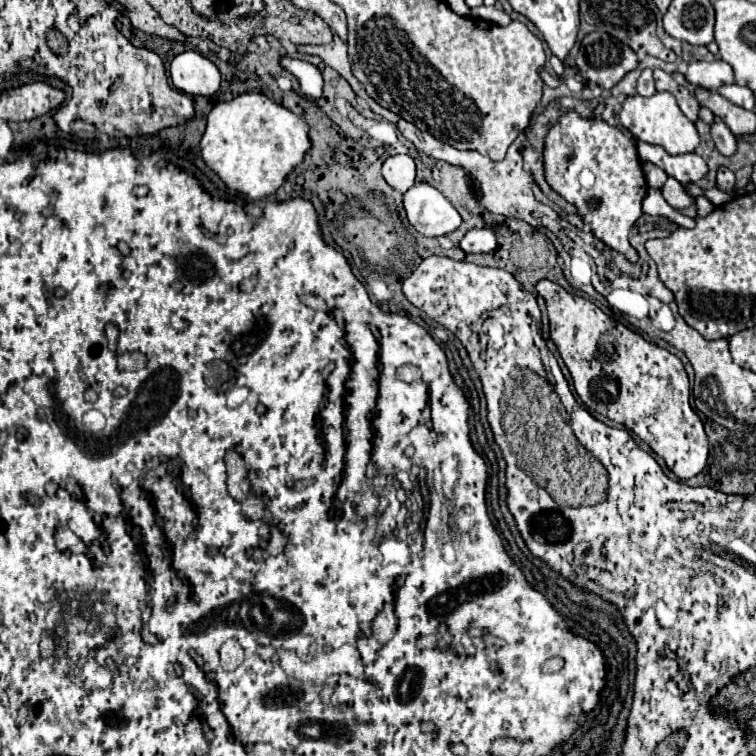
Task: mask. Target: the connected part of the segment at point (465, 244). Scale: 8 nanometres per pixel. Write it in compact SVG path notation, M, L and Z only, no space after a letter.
M474 228L464 234L460 248L464 252L474 252L474 254L492 252L496 248L496 236L490 228Z

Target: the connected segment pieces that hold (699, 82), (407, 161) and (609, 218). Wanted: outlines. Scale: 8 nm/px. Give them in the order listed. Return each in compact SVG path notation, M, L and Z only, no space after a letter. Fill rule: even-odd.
M714 60L714 62L690 62L686 78L694 86L702 86L708 90L718 90L720 86L734 84L734 72L730 64L724 60Z
M390 156L384 166L382 166L382 176L384 180L398 192L406 192L408 188L414 186L416 170L414 170L414 160L410 156Z
M568 112L546 136L544 166L548 184L578 208L582 220L590 222L594 236L622 252L630 262L636 262L636 250L628 242L628 230L642 214L642 200L648 186L636 148L624 132L606 122L586 120L576 112ZM590 198L598 200L594 210L588 206Z

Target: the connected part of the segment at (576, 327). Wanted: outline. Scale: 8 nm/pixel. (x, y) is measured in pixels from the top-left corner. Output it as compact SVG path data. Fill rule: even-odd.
M540 280L536 284L536 290L546 300L546 310L550 318L550 338L556 344L564 364L568 366L574 388L586 408L618 424L624 424L630 432L642 438L658 456L664 458L666 466L674 476L688 480L700 474L708 462L710 444L700 416L690 408L690 386L682 360L660 346L646 342L640 334L612 320L594 302L578 294L570 294L550 280Z

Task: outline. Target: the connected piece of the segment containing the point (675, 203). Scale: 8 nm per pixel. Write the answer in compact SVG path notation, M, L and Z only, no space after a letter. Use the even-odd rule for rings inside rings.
M668 178L668 182L664 184L662 188L662 194L666 198L666 202L676 208L676 210L682 210L686 206L692 206L694 204L694 196L684 188L684 184L680 184L676 178Z

